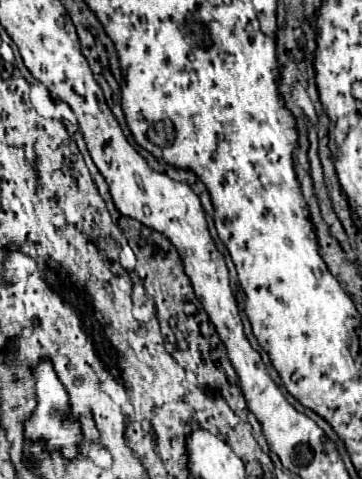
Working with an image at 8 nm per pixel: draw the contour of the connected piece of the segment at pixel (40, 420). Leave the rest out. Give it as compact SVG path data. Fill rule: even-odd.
M49 359L39 361L35 367L31 367L31 373L35 375L35 393L37 393L37 407L33 409L31 417L23 421L23 437L27 443L33 441L45 441L47 451L61 451L63 459L71 461L77 457L79 447L83 443L83 431L81 423L73 419L71 405L69 405L69 393L59 381L53 363Z

